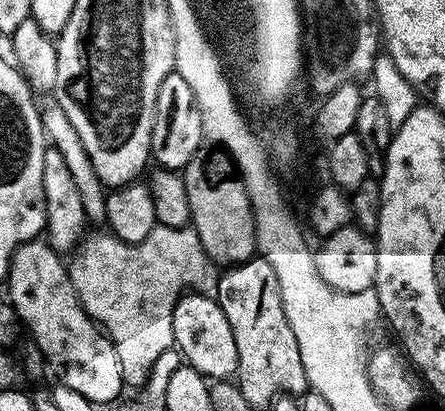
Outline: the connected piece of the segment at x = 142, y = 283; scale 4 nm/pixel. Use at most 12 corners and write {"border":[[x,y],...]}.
{"border":[[191,227],[90,232],[69,277],[141,387],[219,269]]}

